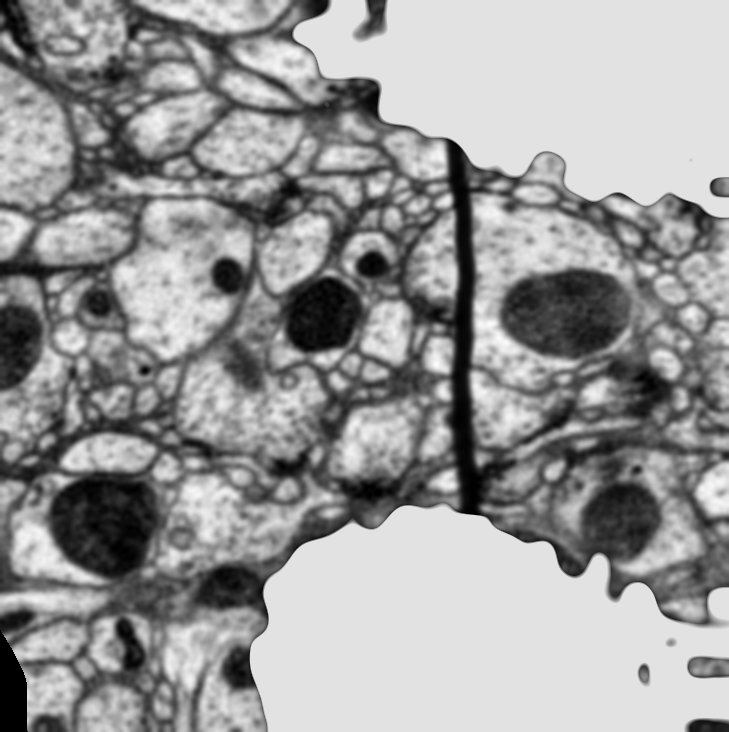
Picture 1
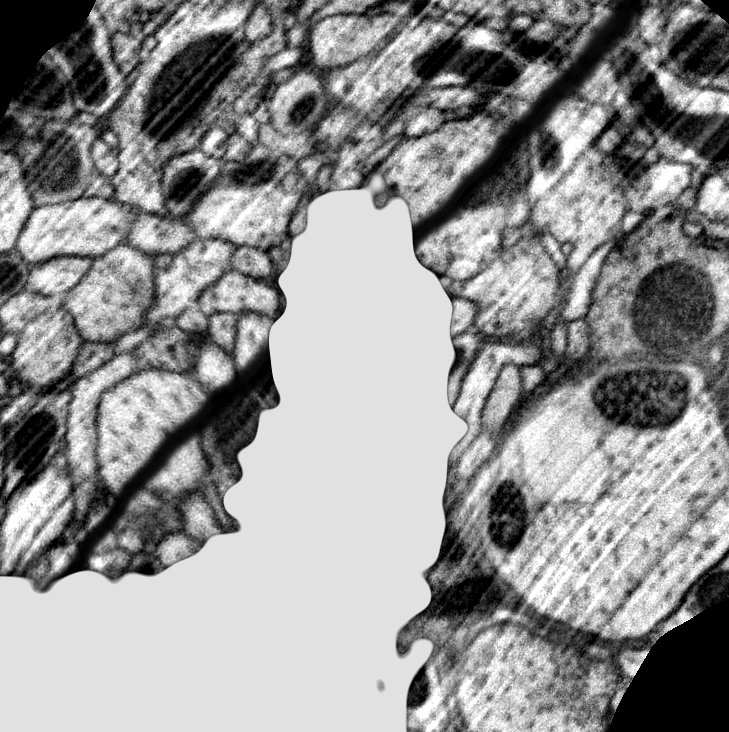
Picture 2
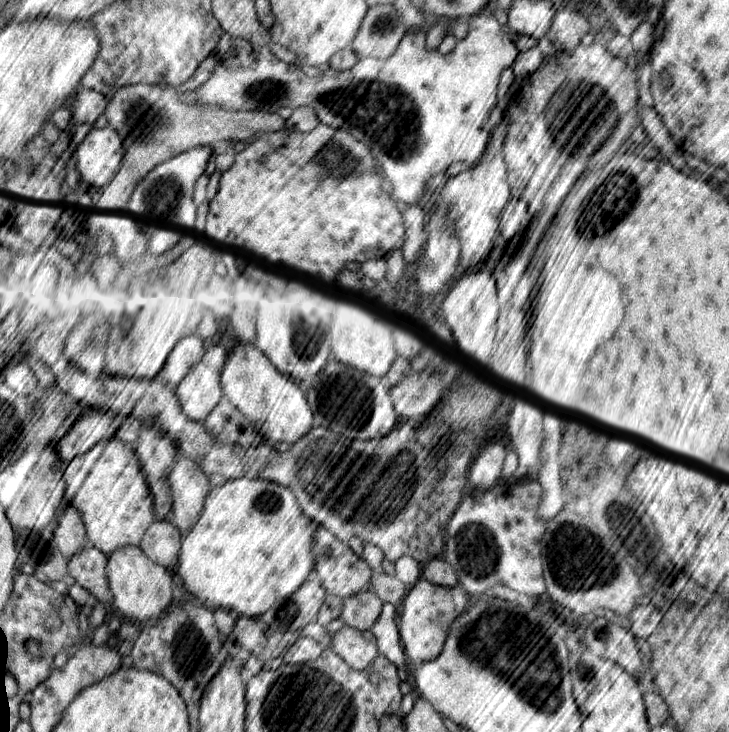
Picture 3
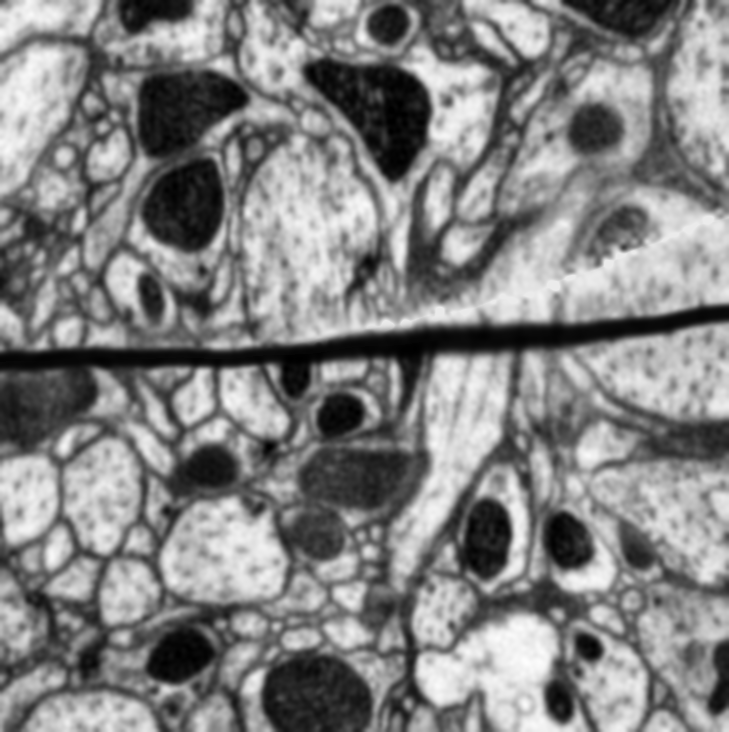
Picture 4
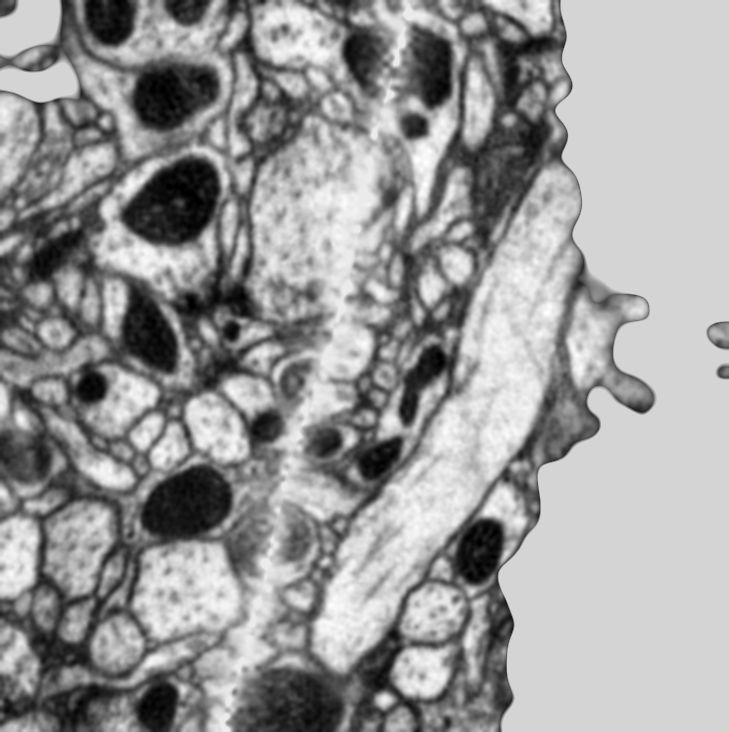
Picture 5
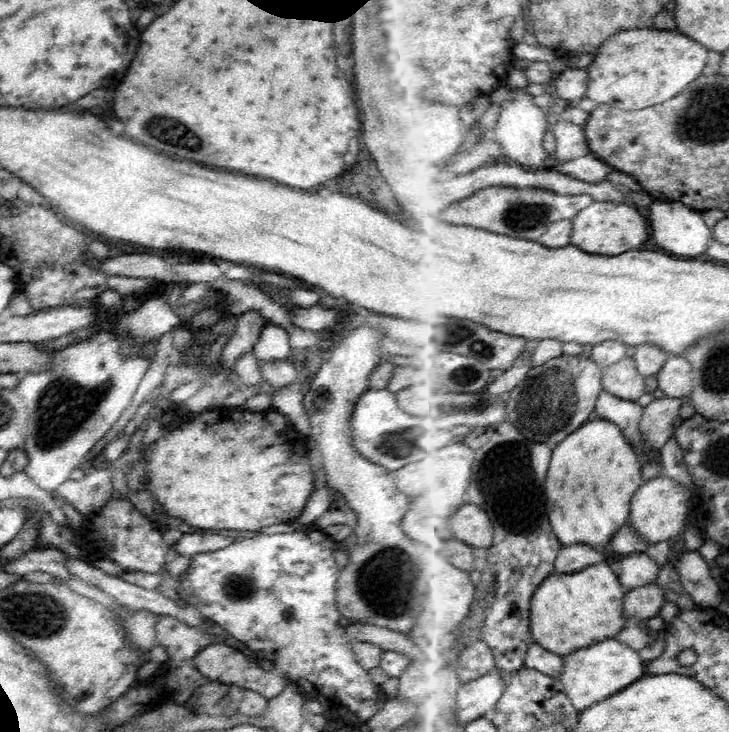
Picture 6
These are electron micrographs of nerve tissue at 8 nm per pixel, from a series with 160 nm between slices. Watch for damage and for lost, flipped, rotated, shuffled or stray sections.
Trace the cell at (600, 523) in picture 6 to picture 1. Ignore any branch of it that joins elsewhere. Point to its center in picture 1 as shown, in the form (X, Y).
(181, 284)

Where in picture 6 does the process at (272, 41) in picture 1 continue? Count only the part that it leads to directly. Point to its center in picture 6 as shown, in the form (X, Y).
(592, 672)

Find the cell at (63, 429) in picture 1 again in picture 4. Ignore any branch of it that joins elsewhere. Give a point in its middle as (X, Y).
(347, 633)

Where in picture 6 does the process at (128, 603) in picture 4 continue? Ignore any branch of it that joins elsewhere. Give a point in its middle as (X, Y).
(658, 510)

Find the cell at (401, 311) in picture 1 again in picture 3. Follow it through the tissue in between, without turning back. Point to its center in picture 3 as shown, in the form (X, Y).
(356, 343)

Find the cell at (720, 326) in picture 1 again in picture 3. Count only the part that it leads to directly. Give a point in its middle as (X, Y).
(381, 32)

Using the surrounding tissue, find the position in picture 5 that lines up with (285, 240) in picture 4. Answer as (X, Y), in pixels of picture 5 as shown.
(290, 221)

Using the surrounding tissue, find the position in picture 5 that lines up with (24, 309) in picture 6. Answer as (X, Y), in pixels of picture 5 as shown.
(499, 39)

